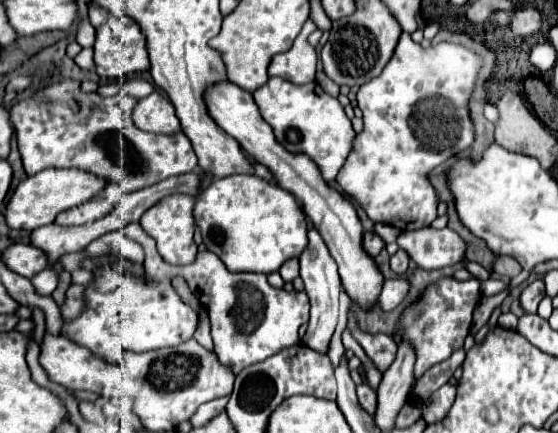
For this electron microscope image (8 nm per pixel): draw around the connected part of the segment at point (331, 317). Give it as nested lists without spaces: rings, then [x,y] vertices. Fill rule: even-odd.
[[[311,229],[307,237],[309,237],[309,243],[307,243],[305,251],[299,255],[301,279],[305,283],[305,293],[309,295],[309,301],[311,301],[311,319],[309,319],[303,343],[309,349],[325,355],[329,351],[329,343],[331,343],[331,337],[333,337],[335,327],[337,327],[341,279],[339,279],[339,273],[337,273],[337,263],[331,259],[331,253],[329,253],[325,241],[321,239],[321,235],[315,229]]]

